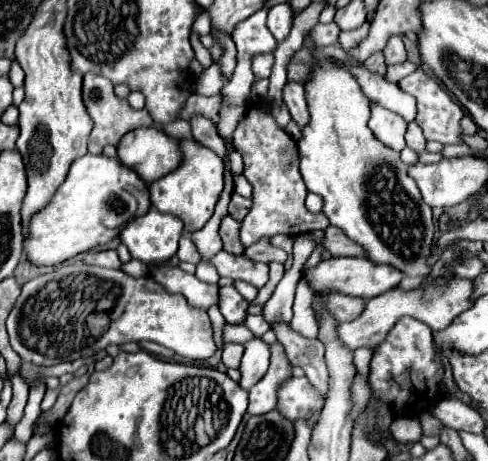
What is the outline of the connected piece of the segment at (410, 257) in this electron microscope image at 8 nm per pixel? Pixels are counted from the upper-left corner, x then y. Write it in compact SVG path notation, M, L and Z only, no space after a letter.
M318 58L320 68L306 84L306 100L310 110L310 124L302 130L298 146L302 146L302 178L310 192L322 196L322 212L332 226L340 228L352 242L364 250L364 258L374 264L386 264L400 270L404 276L428 276L428 258L432 254L434 218L432 208L422 200L416 182L406 174L406 164L398 152L378 142L368 128L370 100L362 94L356 78L334 66L330 58Z

